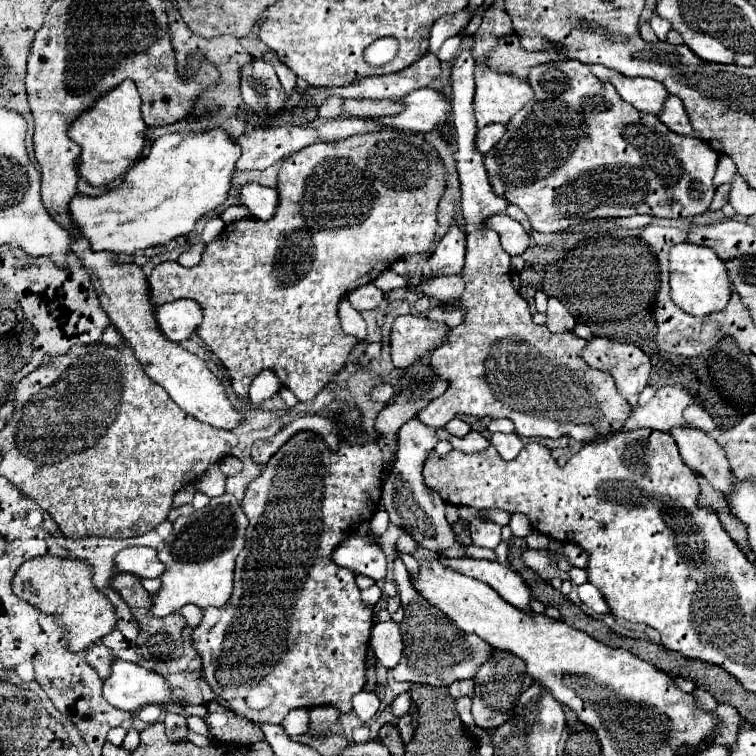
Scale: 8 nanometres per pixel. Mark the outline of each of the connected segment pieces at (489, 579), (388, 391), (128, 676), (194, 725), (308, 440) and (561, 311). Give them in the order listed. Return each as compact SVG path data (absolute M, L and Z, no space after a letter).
M438 557L438 561L442 565L448 565L450 569L480 579L482 583L490 585L492 589L496 589L506 601L510 601L512 605L530 611L528 603L532 599L530 589L526 587L524 579L512 571L510 567L498 563L498 561L488 561L488 559L450 559L450 557Z
M390 383L378 385L378 387L372 391L372 399L374 399L374 401L384 401L384 403L388 403L388 401L392 399L392 395L394 395L394 389L392 389Z
M116 659L114 665L112 665L112 675L104 681L104 699L122 709L122 711L128 711L128 713L136 713L138 709L142 709L144 705L172 705L172 703L178 703L174 699L174 689L172 685L156 671L152 669L146 669L142 665L136 665L136 663L128 663L128 661L120 661Z
M188 717L188 727L190 727L192 731L200 733L200 735L208 735L208 737L212 735L210 727L206 727L206 721L200 719L200 717Z
M298 431L296 435L290 437L288 443L280 447L278 453L270 457L270 461L264 465L262 473L250 481L246 489L246 497L242 501L242 509L250 521L246 529L246 545L240 551L236 559L236 577L234 577L234 593L228 599L228 603L220 609L206 609L202 623L194 629L194 647L200 653L204 661L204 679L210 683L214 693L222 697L228 707L250 721L256 723L280 723L288 711L296 707L318 707L318 705L334 705L340 711L350 711L350 697L358 691L362 691L366 677L366 649L370 641L370 629L374 625L374 605L366 605L360 597L360 589L356 585L356 575L350 569L338 567L332 563L332 553L340 545L340 541L348 539L352 529L356 529L360 523L370 521L372 515L378 511L380 505L380 495L382 495L382 473L384 473L384 461L382 461L382 451L374 441L364 441L364 443L350 443L346 439L340 441L338 451L330 451L326 445L324 437L318 433L310 431Z
M550 297L548 309L546 309L546 327L552 333L558 333L558 331L572 331L574 325L576 325L576 321L568 313L568 309L556 297Z

